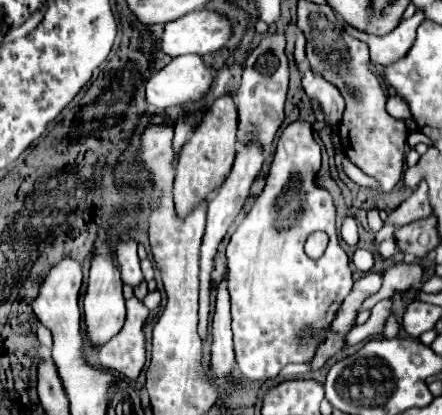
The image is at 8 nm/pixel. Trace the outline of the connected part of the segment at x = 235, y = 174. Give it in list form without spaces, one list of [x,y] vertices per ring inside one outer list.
[[[238,149],[236,153],[236,161],[232,167],[232,173],[228,175],[228,181],[224,181],[224,185],[218,189],[216,199],[212,199],[208,203],[208,223],[206,223],[206,233],[204,233],[204,241],[201,244],[200,255],[200,323],[198,323],[198,335],[202,337],[202,341],[208,335],[208,313],[210,313],[210,275],[214,271],[214,257],[218,251],[220,241],[224,239],[226,231],[230,229],[230,225],[236,221],[238,213],[244,207],[244,201],[250,195],[250,185],[254,183],[254,179],[260,175],[264,163],[264,153],[260,153],[260,149]]]

